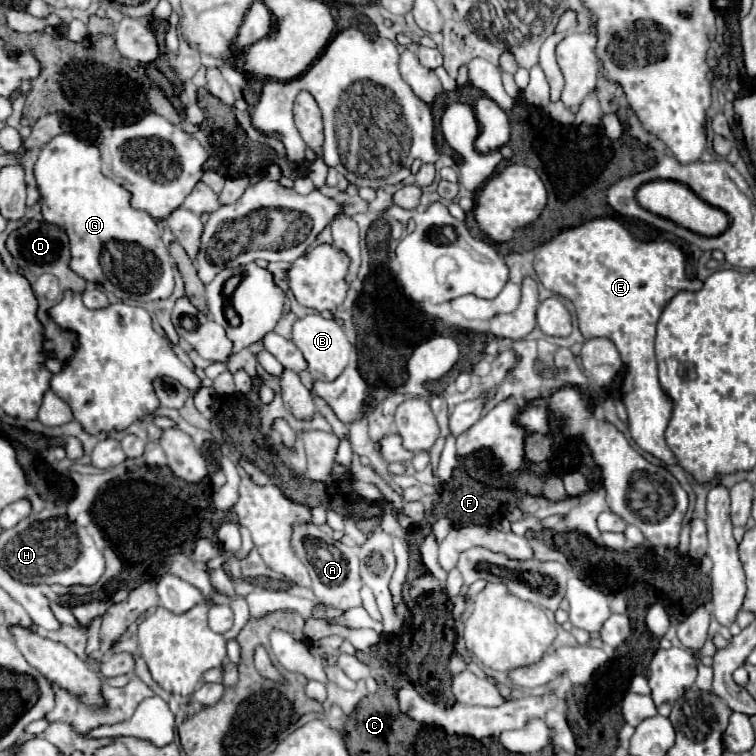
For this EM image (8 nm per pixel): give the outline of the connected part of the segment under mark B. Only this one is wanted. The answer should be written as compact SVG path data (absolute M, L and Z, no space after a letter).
M312 313L296 319L292 327L292 341L302 351L310 375L318 381L334 381L346 369L350 355L354 351L354 345L350 343L342 327L334 319L324 319L320 313Z

